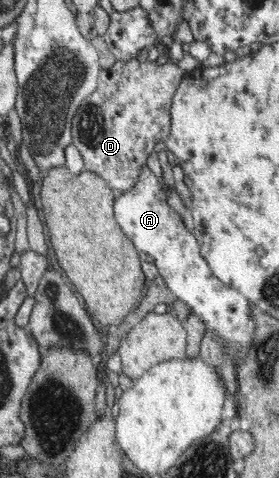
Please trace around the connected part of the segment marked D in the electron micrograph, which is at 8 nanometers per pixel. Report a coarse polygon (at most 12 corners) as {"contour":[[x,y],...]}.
{"contour":[[116,60],[71,119],[115,194],[169,137],[185,71]]}

